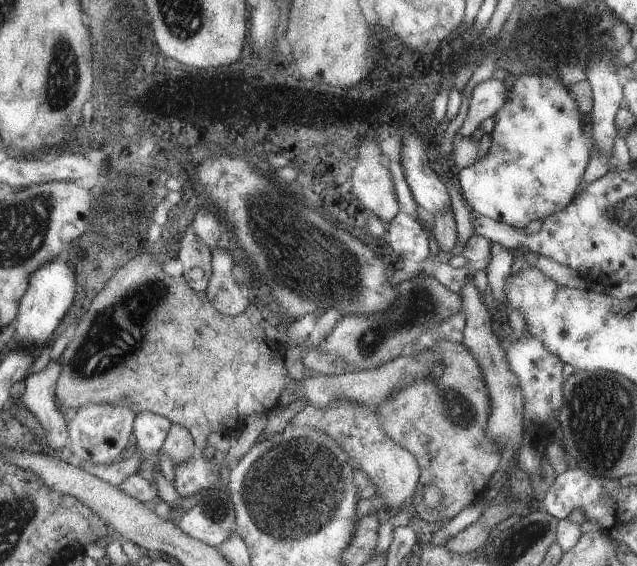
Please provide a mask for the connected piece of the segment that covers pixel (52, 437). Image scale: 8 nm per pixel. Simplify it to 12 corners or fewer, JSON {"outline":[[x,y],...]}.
{"outline":[[51,360],[25,380],[22,402],[42,425],[46,445],[68,446],[69,426],[54,403],[62,371]]}

